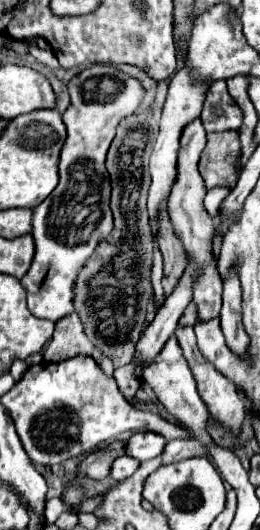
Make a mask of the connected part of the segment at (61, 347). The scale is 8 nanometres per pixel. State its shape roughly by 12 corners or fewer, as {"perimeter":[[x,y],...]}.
{"perimeter":[[79,316],[55,322],[52,341],[43,352],[47,362],[79,354],[95,358],[105,374],[111,360],[99,352]]}

